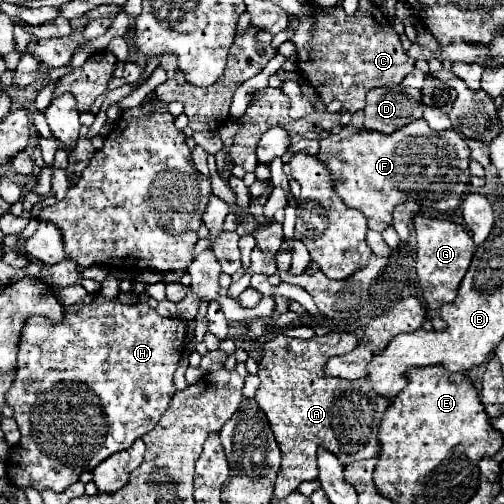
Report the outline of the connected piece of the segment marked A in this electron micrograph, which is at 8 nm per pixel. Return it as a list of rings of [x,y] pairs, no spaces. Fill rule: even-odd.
[[[328,332],[310,340],[276,336],[266,342],[264,356],[258,366],[260,388],[256,402],[268,416],[276,442],[282,450],[282,466],[274,490],[276,498],[286,498],[298,488],[300,482],[318,478],[316,452],[320,444],[340,456],[344,466],[352,464],[352,460],[356,462],[378,456],[380,420],[390,400],[378,396],[370,388],[368,380],[328,378],[322,372],[330,356],[346,354],[356,344],[358,338],[348,332]]]

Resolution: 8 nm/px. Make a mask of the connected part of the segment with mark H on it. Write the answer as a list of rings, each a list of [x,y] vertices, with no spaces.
[[[100,292],[98,294],[86,294],[80,302],[72,304],[72,306],[66,306],[62,324],[52,324],[44,316],[30,316],[22,326],[22,334],[20,334],[20,342],[18,342],[16,378],[10,386],[10,390],[6,392],[6,404],[14,408],[14,420],[18,422],[20,434],[22,434],[20,442],[12,448],[12,454],[8,458],[8,478],[10,478],[10,482],[18,488],[32,486],[32,488],[42,492],[48,486],[54,492],[62,492],[70,484],[78,482],[78,478],[84,470],[94,470],[108,456],[130,448],[130,444],[136,438],[142,438],[146,432],[150,432],[158,424],[160,416],[168,408],[168,402],[176,392],[176,386],[174,386],[172,378],[174,378],[174,372],[176,372],[176,366],[182,358],[184,348],[186,348],[186,322],[184,320],[164,318],[154,308],[150,308],[146,302],[138,302],[138,304],[122,304],[120,300],[108,302]]]

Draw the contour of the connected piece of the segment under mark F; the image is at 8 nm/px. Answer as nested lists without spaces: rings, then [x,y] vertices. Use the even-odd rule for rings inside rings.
[[[414,120],[408,126],[392,134],[372,132],[372,130],[356,128],[348,124],[338,134],[320,140],[318,158],[332,172],[336,194],[344,200],[344,204],[348,204],[348,208],[360,210],[368,220],[368,228],[378,230],[378,232],[382,232],[392,222],[392,210],[396,204],[402,204],[402,202],[430,200],[430,206],[442,212],[458,208],[462,202],[462,196],[466,194],[466,186],[470,180],[470,172],[468,172],[470,150],[464,138],[456,130],[432,132],[426,120]]]

